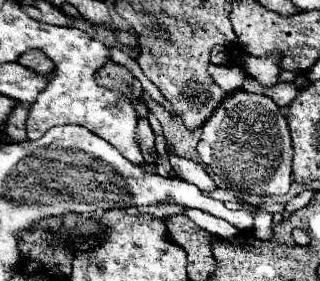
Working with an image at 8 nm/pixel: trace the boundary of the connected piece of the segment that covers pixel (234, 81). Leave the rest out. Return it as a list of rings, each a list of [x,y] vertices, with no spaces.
[[[209,63],[209,75],[213,79],[215,85],[219,85],[225,91],[233,91],[239,89],[245,81],[245,71],[239,65],[213,65]]]

